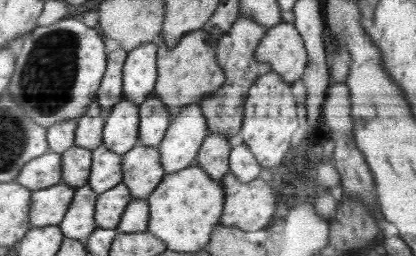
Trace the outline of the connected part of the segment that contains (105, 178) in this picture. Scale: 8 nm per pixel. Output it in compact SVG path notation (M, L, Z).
M103 144L97 146L93 152L95 157L92 158L92 172L88 186L100 196L111 187L124 182L124 156L109 150Z

